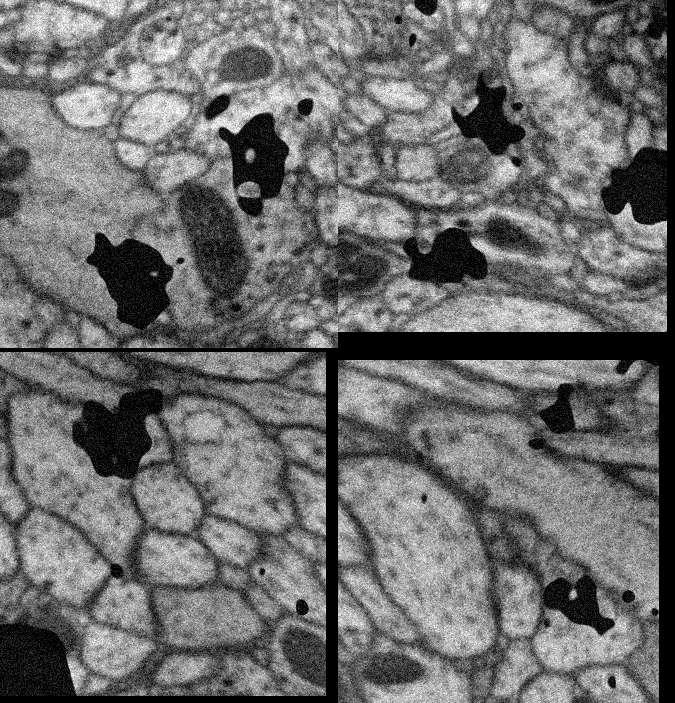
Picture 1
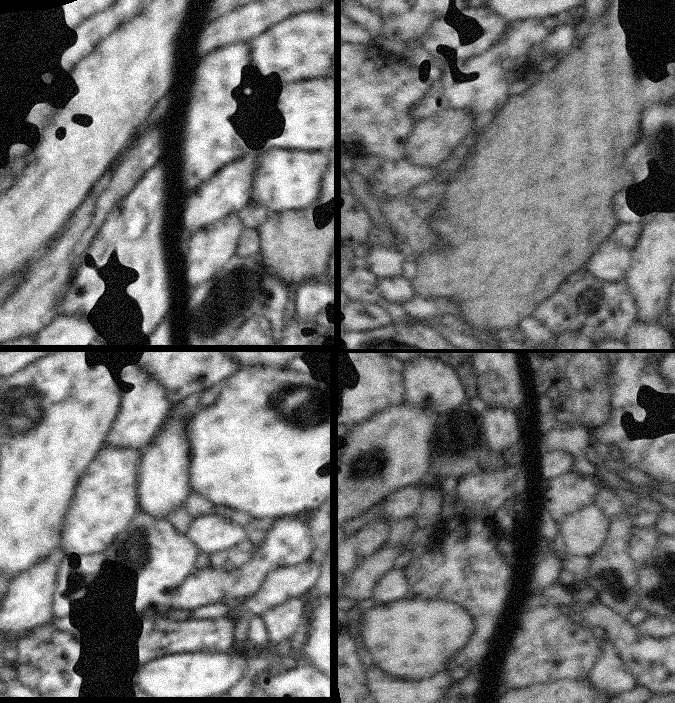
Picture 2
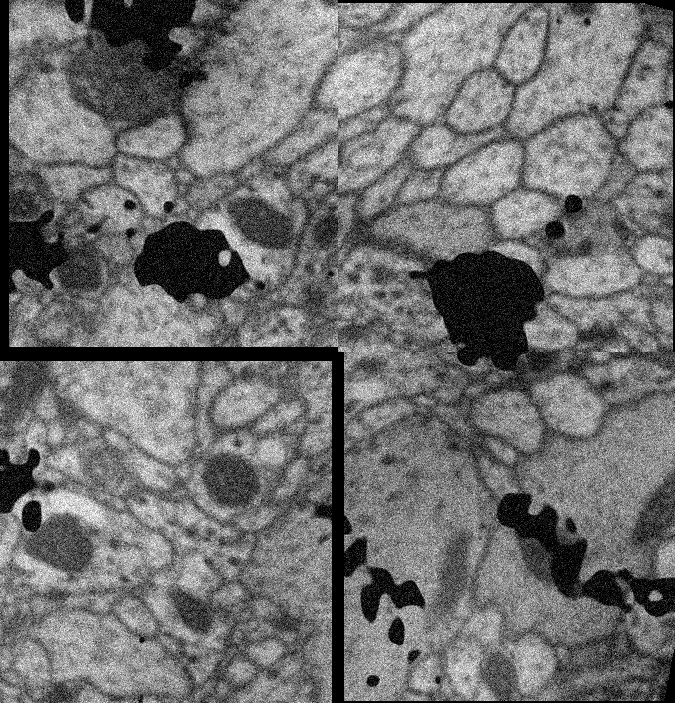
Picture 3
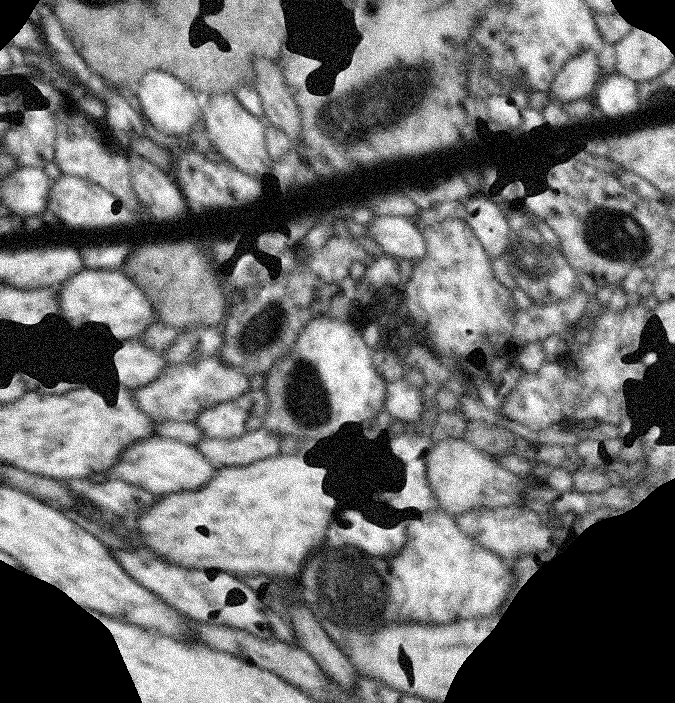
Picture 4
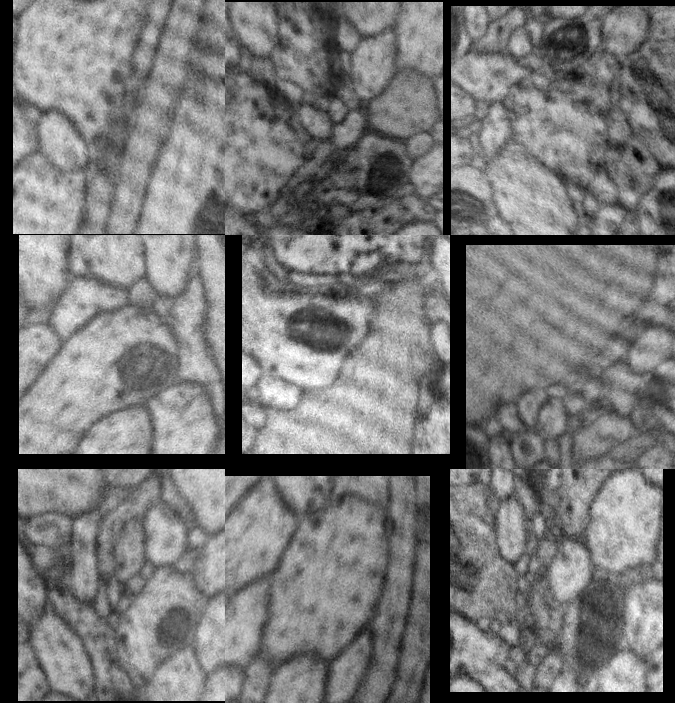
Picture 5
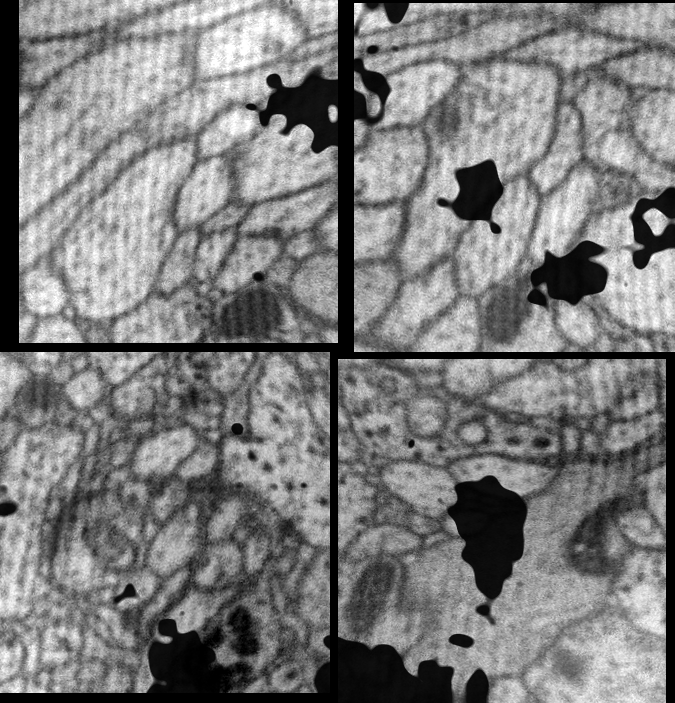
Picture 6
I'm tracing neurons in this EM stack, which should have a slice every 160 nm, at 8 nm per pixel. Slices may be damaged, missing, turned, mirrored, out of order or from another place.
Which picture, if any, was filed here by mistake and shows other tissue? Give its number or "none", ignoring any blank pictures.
none

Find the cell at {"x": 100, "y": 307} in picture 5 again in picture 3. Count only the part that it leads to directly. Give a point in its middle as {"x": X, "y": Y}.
{"x": 644, "y": 86}

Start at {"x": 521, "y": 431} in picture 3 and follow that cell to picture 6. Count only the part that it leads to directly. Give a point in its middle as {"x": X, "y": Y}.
{"x": 427, "y": 489}

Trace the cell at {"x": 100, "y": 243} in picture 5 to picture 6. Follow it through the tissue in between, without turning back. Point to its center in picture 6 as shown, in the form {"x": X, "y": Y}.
{"x": 607, "y": 143}

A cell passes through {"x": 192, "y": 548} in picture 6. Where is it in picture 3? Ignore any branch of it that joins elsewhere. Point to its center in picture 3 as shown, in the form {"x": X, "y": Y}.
{"x": 154, "y": 476}

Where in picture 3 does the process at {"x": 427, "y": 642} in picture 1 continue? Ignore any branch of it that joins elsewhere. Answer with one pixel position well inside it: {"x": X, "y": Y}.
{"x": 242, "y": 95}

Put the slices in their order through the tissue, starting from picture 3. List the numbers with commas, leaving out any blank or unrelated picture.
3, 4, 1, 6, 2, 5

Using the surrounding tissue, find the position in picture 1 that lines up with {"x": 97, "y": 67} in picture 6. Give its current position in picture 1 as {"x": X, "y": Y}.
{"x": 466, "y": 399}

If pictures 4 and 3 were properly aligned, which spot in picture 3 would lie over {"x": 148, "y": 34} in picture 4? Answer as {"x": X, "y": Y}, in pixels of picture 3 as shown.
{"x": 608, "y": 452}

